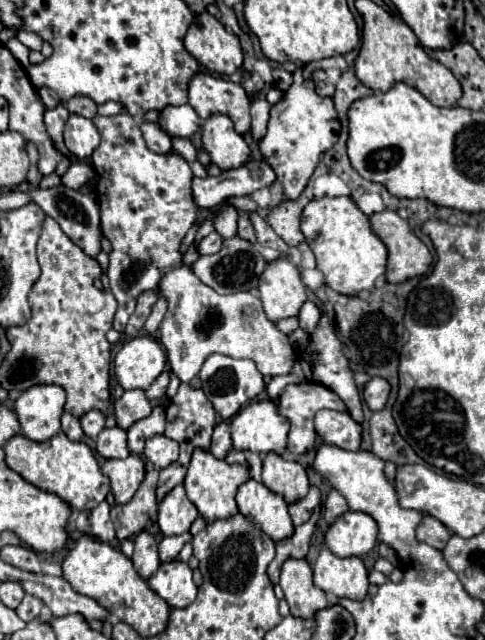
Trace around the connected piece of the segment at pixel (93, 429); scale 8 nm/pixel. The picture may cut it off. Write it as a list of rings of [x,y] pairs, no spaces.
[[[90,410],[88,414],[84,414],[80,418],[80,424],[82,424],[84,434],[88,438],[92,438],[92,440],[96,440],[96,436],[100,434],[100,430],[104,428],[104,422],[106,422],[106,418],[104,418],[104,414],[100,410]]]

